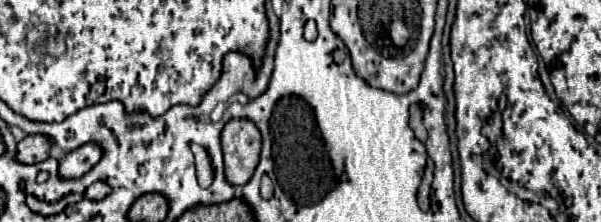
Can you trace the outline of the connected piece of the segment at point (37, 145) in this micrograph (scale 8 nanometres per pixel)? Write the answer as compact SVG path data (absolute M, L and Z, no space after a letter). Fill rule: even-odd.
M27 135L17 143L17 161L19 163L41 163L51 153L51 141L45 135Z

